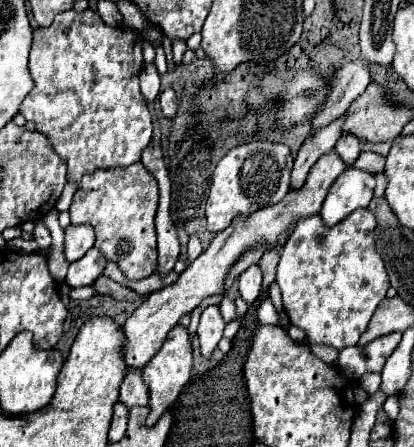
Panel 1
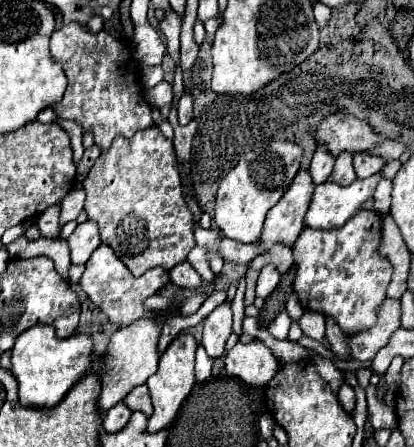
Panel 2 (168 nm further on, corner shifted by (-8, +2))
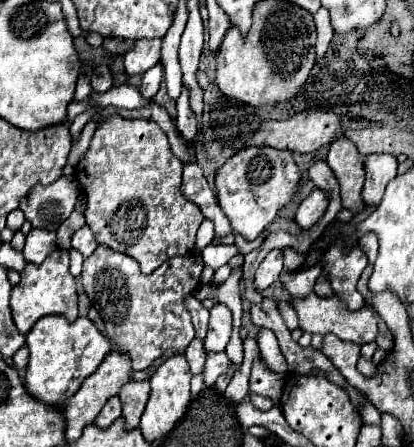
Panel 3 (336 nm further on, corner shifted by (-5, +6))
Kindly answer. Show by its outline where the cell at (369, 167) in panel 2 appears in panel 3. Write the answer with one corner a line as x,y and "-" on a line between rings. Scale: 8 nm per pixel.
389,155
365,157
365,185
363,201
369,205
379,205
387,183
397,175
397,159

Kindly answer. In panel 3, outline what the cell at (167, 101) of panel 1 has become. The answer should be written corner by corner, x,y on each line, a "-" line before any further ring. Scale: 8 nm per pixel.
185,87
176,101
176,110
178,131
187,141
193,141
197,135
197,117
193,117
193,109
189,107
189,91

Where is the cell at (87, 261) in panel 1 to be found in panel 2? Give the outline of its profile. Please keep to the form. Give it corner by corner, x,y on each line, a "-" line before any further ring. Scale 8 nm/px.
100,245
92,253
90,261
86,263
86,271
84,271
82,279
80,279
82,291
118,327
126,327
126,325
134,323
136,319
142,319
142,317
156,317
158,311
156,309
148,309
144,305
144,301
150,295
156,295
168,283
170,283
170,273
164,267
156,267
156,269
144,273
142,277
132,277
132,273
128,271
128,267
116,257
116,253
108,245

